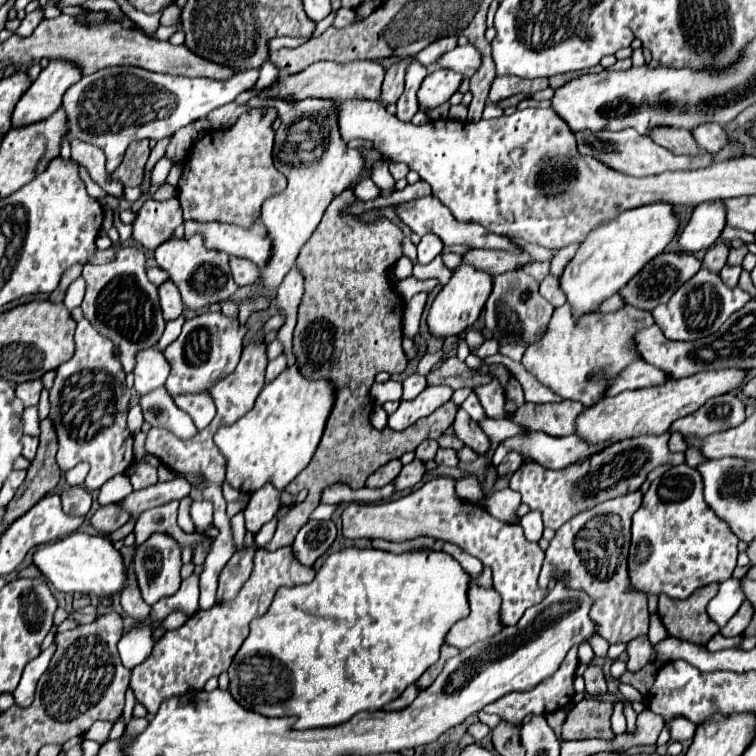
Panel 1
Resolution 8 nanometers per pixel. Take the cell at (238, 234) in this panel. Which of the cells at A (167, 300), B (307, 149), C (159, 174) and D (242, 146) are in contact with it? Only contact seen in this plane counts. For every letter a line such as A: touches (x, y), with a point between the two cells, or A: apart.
A: apart
B: touches (269, 241)
C: apart
D: touches (223, 222)

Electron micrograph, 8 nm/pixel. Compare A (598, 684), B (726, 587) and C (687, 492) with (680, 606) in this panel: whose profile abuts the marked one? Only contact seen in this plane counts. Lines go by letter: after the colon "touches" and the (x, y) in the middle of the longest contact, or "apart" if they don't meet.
A: apart
B: touches (707, 606)
C: touches (690, 595)

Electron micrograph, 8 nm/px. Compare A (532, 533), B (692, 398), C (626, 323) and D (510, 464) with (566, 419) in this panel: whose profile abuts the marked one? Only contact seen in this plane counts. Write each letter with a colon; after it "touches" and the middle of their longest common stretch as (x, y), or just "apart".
A: apart
B: touches (574, 420)
C: touches (576, 400)
D: apart

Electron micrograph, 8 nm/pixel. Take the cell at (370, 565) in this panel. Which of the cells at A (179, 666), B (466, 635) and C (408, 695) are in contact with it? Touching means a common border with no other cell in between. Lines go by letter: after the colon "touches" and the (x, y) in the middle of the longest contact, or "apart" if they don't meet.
A: touches (265, 612)
B: touches (465, 616)
C: touches (398, 695)

